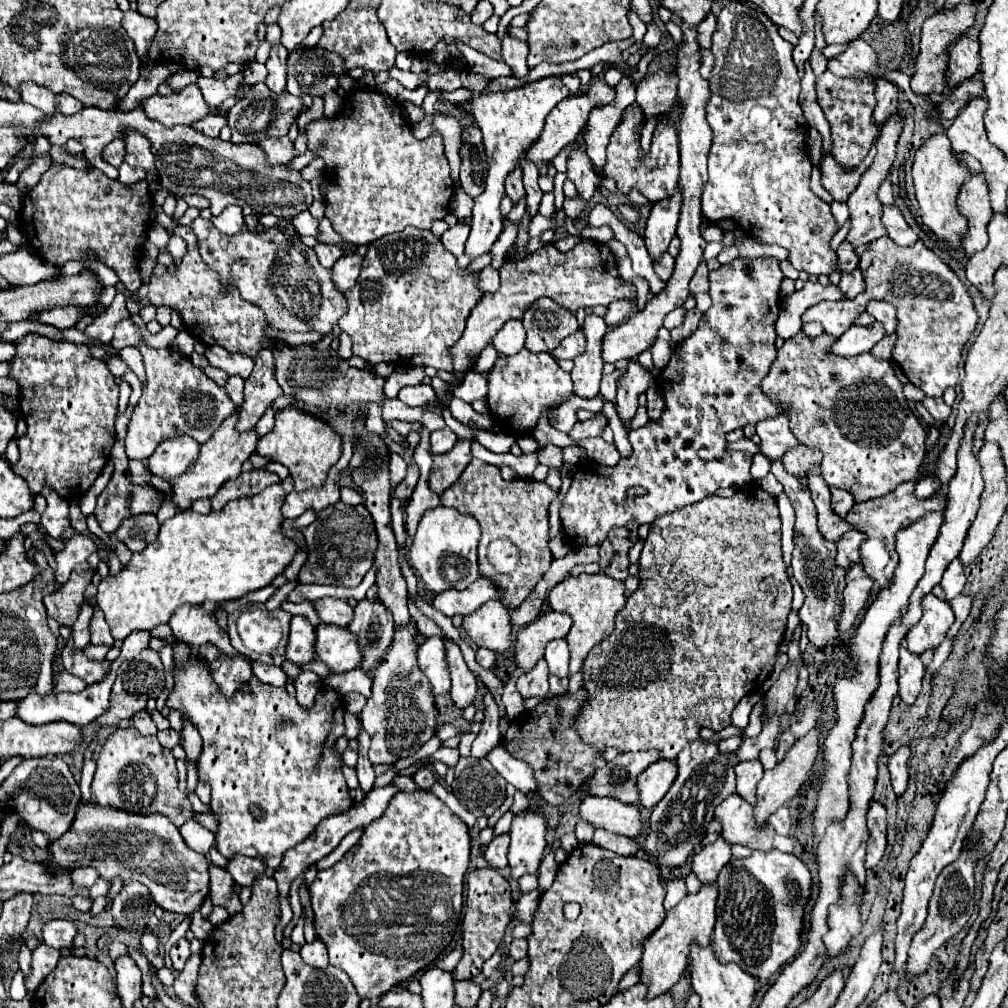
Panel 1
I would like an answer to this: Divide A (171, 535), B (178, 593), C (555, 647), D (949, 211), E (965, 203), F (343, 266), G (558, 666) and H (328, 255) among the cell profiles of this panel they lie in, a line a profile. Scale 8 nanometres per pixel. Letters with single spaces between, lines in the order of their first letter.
A B
C G
D
E
F
H

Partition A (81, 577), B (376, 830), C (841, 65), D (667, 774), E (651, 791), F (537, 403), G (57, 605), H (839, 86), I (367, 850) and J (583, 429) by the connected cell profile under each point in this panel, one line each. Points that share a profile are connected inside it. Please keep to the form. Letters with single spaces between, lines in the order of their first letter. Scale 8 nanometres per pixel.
A G
B I
C
D E
F
H
J

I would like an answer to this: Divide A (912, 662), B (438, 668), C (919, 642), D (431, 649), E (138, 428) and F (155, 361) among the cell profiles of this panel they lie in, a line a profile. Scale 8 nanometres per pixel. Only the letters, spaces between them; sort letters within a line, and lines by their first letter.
A
B D
C
E F

